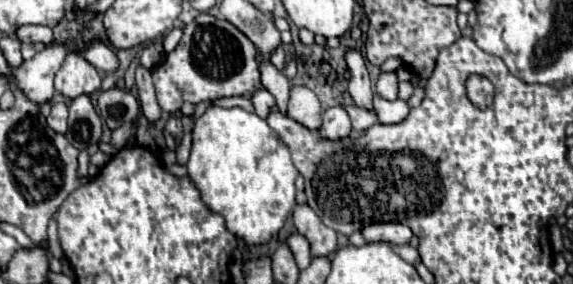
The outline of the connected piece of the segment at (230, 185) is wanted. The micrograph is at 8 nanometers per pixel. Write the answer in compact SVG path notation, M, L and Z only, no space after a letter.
M211 105L201 117L197 117L187 171L191 181L199 187L203 203L211 211L223 215L227 229L235 237L245 239L249 245L267 243L273 237L273 233L277 233L285 225L285 219L295 207L297 169L291 161L289 147L283 145L281 137L267 125L265 119L241 107L225 109L225 107Z

